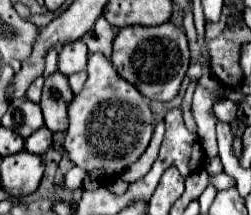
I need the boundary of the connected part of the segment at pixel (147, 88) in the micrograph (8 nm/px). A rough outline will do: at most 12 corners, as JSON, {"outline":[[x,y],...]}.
{"outline":[[172,22],[126,26],[112,64],[142,96],[168,102],[190,64]]}

